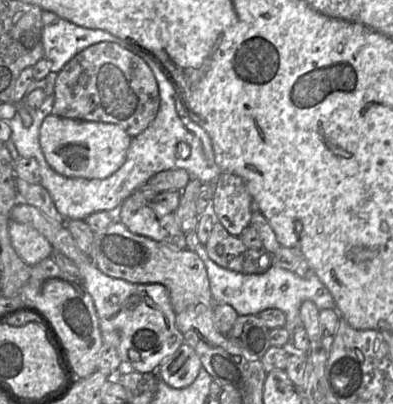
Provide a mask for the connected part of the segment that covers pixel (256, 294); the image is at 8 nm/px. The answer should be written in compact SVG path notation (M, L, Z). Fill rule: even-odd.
M201 243L194 252L205 265L214 304L228 304L234 308L239 316L257 315L270 308L280 309L286 316L284 328L290 333L290 343L295 328L302 324L300 308L304 301L312 301L319 310L336 308L334 297L317 275L310 278L301 278L295 272L275 265L261 274L243 274L217 265L209 258L205 245Z

